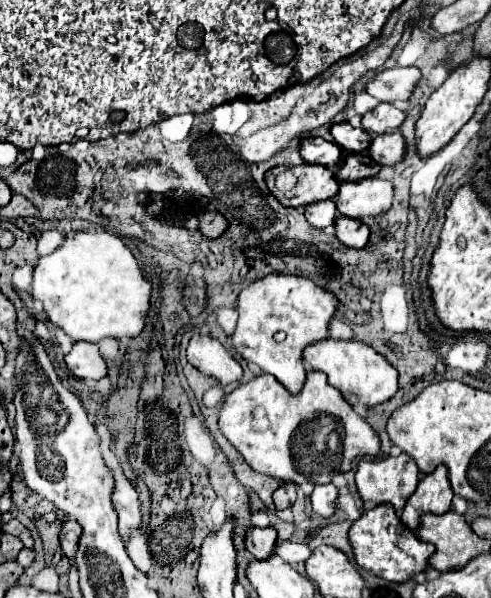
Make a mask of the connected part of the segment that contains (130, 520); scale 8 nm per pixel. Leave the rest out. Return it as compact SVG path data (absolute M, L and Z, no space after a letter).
M121 469L113 471L113 475L115 475L115 495L113 495L113 503L115 503L115 511L117 511L117 515L119 515L119 533L121 533L123 541L127 541L129 535L131 535L131 531L141 525L137 491L135 491L133 485L125 479L125 475L123 475Z

